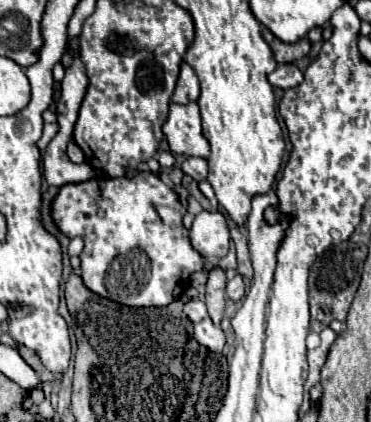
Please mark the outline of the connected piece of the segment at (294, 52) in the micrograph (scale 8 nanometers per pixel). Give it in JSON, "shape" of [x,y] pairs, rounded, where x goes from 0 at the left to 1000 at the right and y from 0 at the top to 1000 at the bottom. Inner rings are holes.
{"shape":[[[709,64],[709,92],[725,102],[725,111],[730,111],[730,121],[736,121],[736,130],[741,130],[741,140],[747,140],[752,154],[790,149],[790,145],[822,135],[833,126],[833,111],[838,111],[833,97],[827,97],[827,88],[811,92],[811,97],[801,97],[801,102],[790,102],[790,107],[763,102],[720,64]]]}

